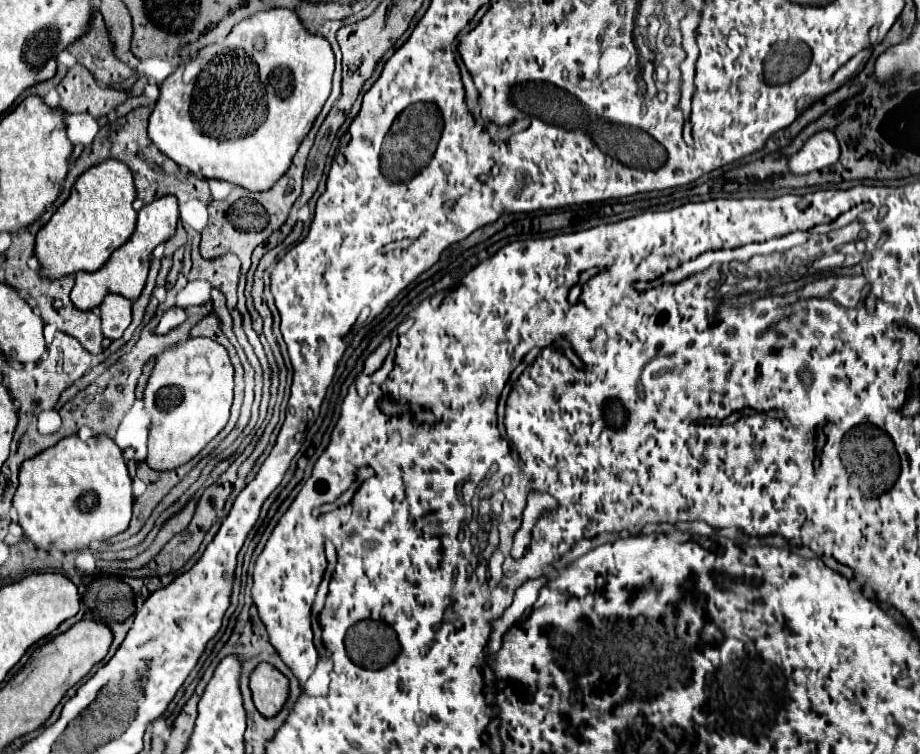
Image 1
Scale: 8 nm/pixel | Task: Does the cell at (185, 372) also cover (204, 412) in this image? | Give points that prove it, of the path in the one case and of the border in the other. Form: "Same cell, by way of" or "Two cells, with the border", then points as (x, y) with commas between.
Same cell, by way of (189, 395)

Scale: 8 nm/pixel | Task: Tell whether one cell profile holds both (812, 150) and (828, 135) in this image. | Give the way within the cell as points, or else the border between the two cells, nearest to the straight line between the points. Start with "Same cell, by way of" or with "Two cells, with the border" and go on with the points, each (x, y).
Same cell, by way of (818, 138)

